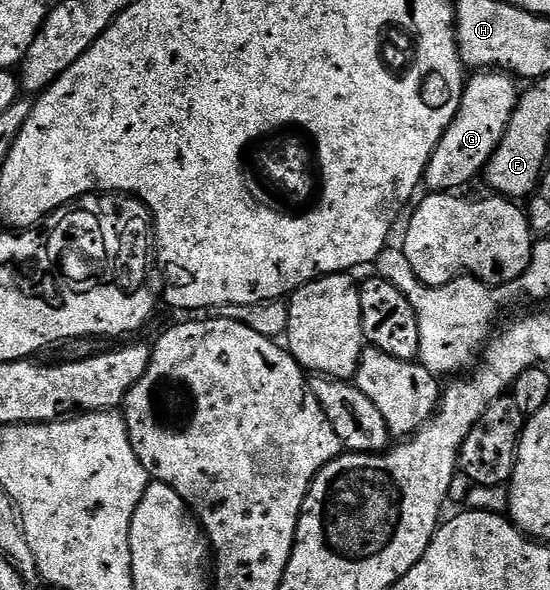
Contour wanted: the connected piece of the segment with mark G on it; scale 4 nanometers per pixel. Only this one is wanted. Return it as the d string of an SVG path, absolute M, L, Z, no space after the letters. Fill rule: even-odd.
M486 69L467 78L466 91L460 101L460 109L448 125L440 145L432 153L426 166L425 186L434 193L454 193L465 183L481 176L492 153L496 151L514 110L518 107L520 87L509 74L498 69Z

